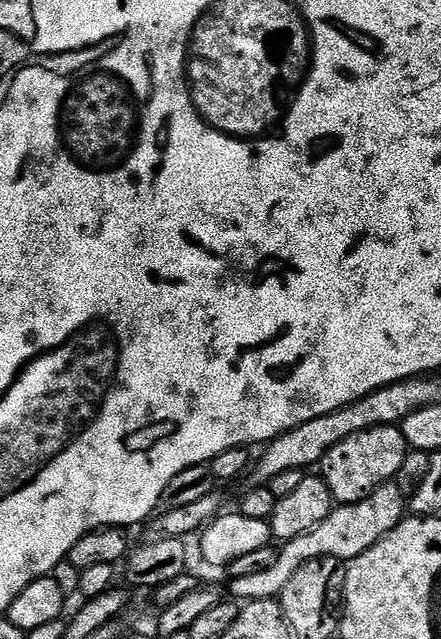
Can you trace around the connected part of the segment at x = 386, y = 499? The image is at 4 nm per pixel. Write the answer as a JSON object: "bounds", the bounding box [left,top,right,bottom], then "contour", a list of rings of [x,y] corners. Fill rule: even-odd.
{"bounds":[231,480,406,600],"contour":[[[395,480],[383,482],[367,496],[359,500],[348,500],[345,506],[337,505],[330,512],[330,516],[326,516],[326,520],[318,524],[318,528],[310,528],[310,532],[294,536],[294,540],[283,543],[270,568],[265,568],[263,572],[254,572],[254,576],[231,579],[231,597],[236,600],[275,599],[284,591],[286,584],[294,580],[294,572],[298,572],[298,568],[302,568],[310,560],[338,558],[347,564],[353,558],[362,556],[362,552],[374,548],[374,544],[378,544],[378,540],[382,540],[396,525],[403,522],[405,517],[406,495],[398,488]]]}

